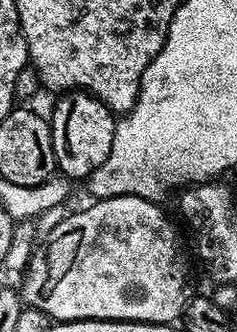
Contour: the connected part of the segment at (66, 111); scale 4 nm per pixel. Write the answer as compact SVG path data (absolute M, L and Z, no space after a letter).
M66 92L58 100L61 101L54 106L51 115L57 172L73 182L84 181L92 172L99 170L99 166L107 162L107 154L111 154L111 138L115 138L117 129L115 113L89 92Z

